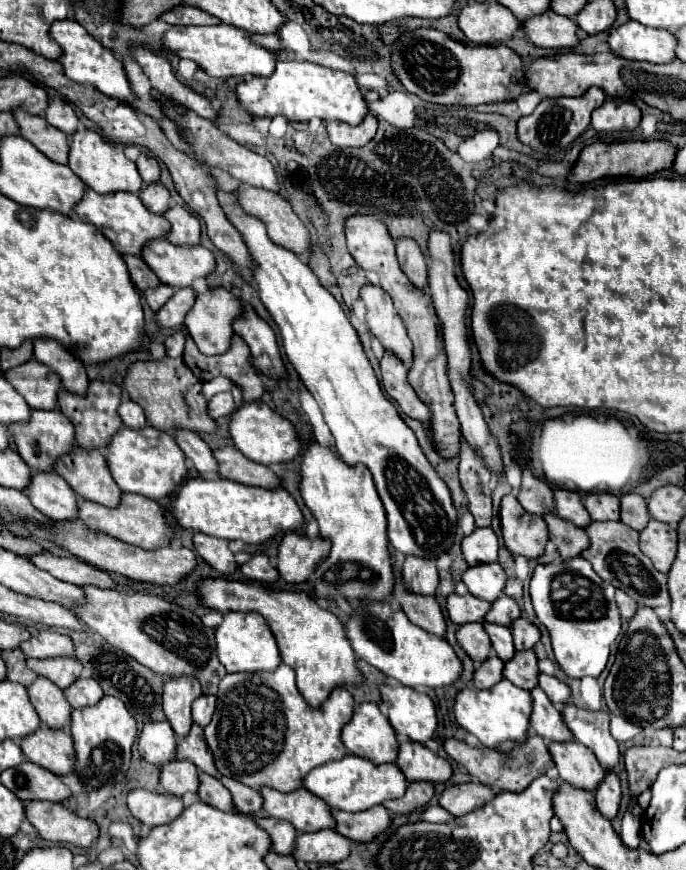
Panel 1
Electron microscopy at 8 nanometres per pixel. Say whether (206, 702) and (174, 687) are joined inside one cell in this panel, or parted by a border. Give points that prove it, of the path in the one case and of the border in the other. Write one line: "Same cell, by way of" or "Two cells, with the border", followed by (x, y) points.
Two cells, with the border (194, 723), (191, 714), (192, 703), (195, 701), (195, 698), (199, 698), (199, 696), (201, 696), (202, 693)

